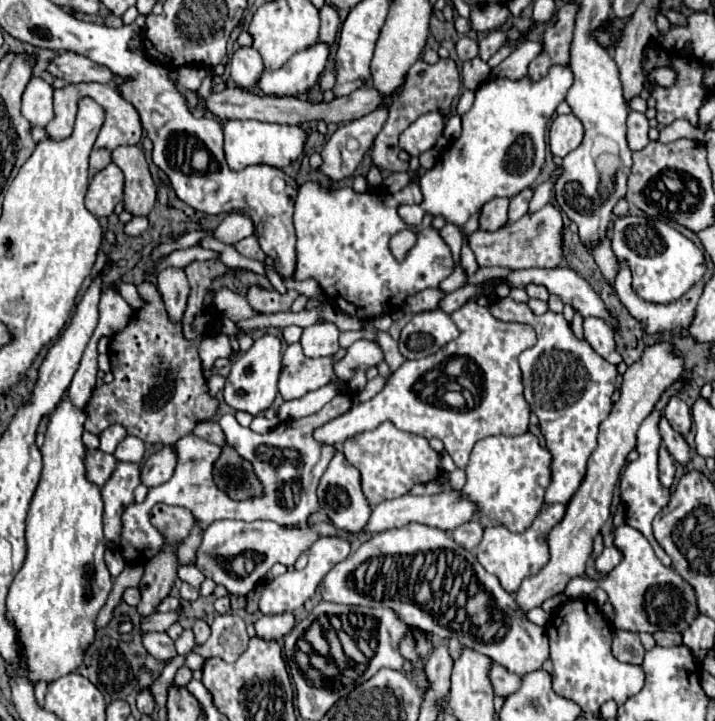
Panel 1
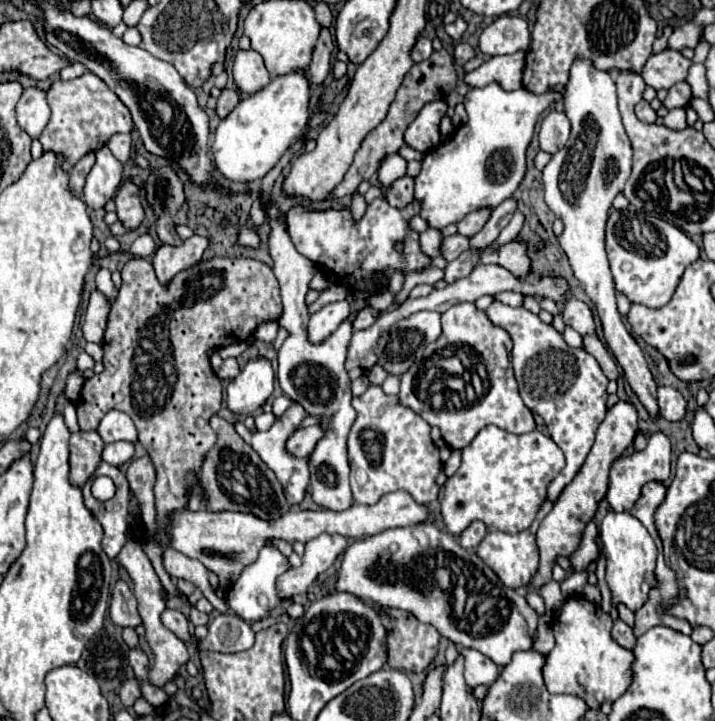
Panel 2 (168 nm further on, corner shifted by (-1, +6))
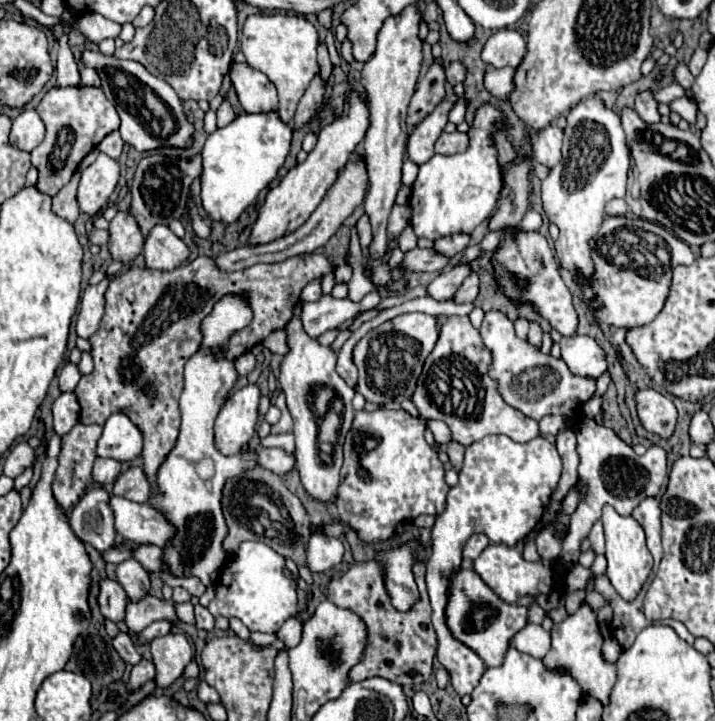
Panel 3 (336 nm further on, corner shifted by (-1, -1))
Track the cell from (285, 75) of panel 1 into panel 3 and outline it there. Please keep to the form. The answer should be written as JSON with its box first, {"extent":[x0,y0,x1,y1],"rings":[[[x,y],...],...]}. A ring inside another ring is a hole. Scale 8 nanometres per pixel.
{"extent":[201,112,291,222],"rings":[[[277,112],[241,114],[227,128],[217,128],[203,146],[201,206],[211,222],[235,222],[243,210],[255,202],[259,192],[269,186],[283,166],[291,144],[291,126],[279,120]]]}

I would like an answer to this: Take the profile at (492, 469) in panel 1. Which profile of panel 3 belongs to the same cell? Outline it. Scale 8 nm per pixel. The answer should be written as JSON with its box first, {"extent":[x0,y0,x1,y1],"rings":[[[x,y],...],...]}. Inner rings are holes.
{"extent":[427,436,561,696],"rings":[[[487,436],[465,450],[459,484],[447,496],[447,508],[435,518],[431,530],[431,556],[427,560],[427,590],[433,608],[433,628],[437,632],[437,660],[451,676],[451,684],[459,696],[471,694],[479,676],[483,676],[483,660],[447,628],[445,606],[451,590],[451,576],[461,568],[461,550],[471,534],[483,532],[495,544],[515,546],[541,520],[553,490],[561,476],[561,456],[555,444],[537,436],[531,442],[519,444],[509,436]]]}

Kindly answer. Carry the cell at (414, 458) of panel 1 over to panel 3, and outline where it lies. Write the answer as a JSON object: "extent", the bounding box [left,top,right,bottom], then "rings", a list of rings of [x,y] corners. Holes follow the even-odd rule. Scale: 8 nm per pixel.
{"extent":[335,410,449,544],"rings":[[[361,410],[355,414],[343,446],[345,462],[341,468],[341,484],[337,488],[335,506],[339,522],[353,528],[359,540],[363,540],[365,544],[387,540],[395,532],[395,526],[399,522],[413,522],[421,514],[439,516],[445,510],[445,498],[449,486],[445,484],[443,462],[437,458],[437,452],[425,442],[423,432],[425,432],[425,422],[421,418],[413,418],[405,410],[375,410],[375,412]],[[365,436],[371,436],[375,444],[367,446],[363,442]]]}

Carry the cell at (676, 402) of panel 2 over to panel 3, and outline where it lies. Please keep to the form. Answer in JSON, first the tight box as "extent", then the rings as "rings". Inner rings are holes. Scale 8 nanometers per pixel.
{"extent":[635,388,677,440],"rings":[[[643,388],[635,390],[635,402],[641,426],[651,434],[669,440],[677,424],[677,410],[673,400],[653,388]]]}

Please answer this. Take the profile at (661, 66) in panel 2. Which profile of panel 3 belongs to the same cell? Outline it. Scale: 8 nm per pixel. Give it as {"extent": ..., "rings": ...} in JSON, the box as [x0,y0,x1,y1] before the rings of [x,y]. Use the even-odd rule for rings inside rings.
{"extent":[675,64,695,90],"rings":[[[679,64],[679,66],[675,68],[675,80],[677,80],[685,90],[689,90],[689,88],[691,88],[691,84],[695,82],[693,74],[689,72],[689,68],[687,68],[685,64]]]}

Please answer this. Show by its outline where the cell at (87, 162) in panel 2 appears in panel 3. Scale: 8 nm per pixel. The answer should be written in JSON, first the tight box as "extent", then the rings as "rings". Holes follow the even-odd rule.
{"extent":[51,172,81,222],"rings":[[[75,172],[73,174],[73,178],[71,178],[71,182],[69,184],[65,184],[61,190],[59,190],[59,194],[55,194],[53,196],[53,204],[51,204],[51,210],[53,210],[53,214],[57,214],[59,218],[63,218],[63,220],[67,220],[67,222],[75,222],[77,220],[77,216],[81,214],[81,210],[79,210],[79,204],[77,204],[77,184],[79,184],[79,172]]]}

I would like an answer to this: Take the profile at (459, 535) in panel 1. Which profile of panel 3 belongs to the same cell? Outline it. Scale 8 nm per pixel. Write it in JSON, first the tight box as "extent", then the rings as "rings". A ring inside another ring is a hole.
{"extent":[463,534,489,560],"rings":[[[473,534],[463,548],[463,558],[465,560],[475,560],[487,546],[489,546],[489,538],[485,534]]]}

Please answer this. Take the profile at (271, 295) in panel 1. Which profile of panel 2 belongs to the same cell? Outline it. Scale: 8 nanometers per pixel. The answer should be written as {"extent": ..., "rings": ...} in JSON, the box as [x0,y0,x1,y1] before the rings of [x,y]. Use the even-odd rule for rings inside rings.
{"extent":[77,257,283,549],"rings":[[[229,257],[201,261],[199,265],[193,265],[179,273],[167,287],[161,287],[151,261],[147,259],[131,259],[123,267],[121,277],[123,285],[119,287],[119,297],[111,307],[109,323],[105,329],[105,371],[85,381],[81,397],[77,401],[77,417],[81,431],[95,431],[99,427],[99,421],[111,409],[119,409],[135,421],[139,441],[149,451],[157,469],[155,509],[159,527],[155,539],[163,549],[167,549],[171,547],[171,539],[167,533],[173,523],[173,513],[185,511],[203,459],[215,445],[215,431],[211,429],[209,419],[221,409],[223,387],[209,365],[209,353],[223,345],[231,345],[241,339],[245,341],[263,321],[275,321],[283,311],[279,283],[265,263],[255,259]],[[133,387],[139,387],[139,391],[135,393]]]}

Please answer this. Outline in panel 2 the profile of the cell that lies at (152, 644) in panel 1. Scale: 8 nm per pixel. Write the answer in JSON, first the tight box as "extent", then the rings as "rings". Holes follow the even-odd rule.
{"extent":[109,580,143,627],"rings":[[[123,580],[117,581],[117,585],[112,590],[109,613],[115,625],[121,625],[121,627],[143,625],[139,611],[137,611],[137,599],[131,593],[129,585]]]}

